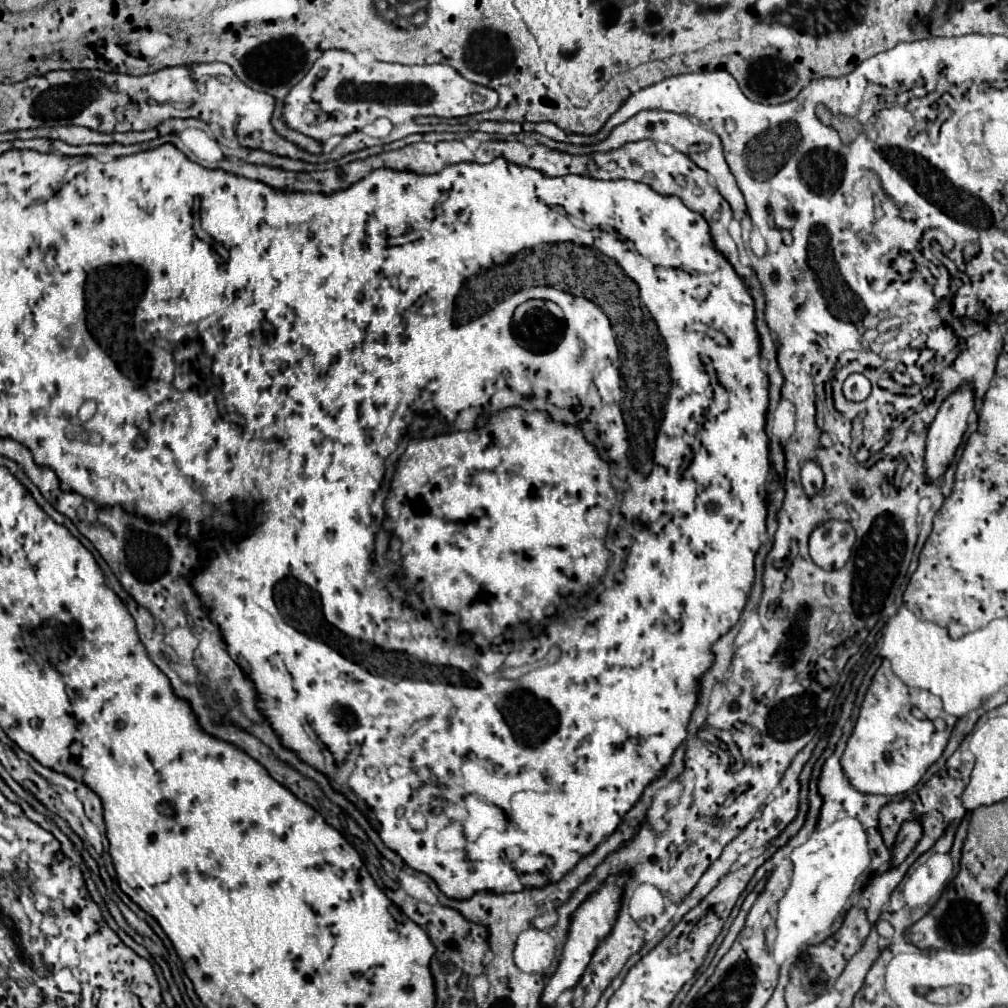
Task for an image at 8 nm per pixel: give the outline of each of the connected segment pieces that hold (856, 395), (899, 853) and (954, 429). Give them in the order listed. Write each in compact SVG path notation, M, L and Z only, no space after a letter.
M852 373L844 381L844 395L850 401L864 401L870 393L872 393L872 385L862 373Z
M918 819L906 821L898 833L896 839L896 847L894 847L894 865L900 865L918 845L918 841L922 839L922 825Z
M968 385L956 389L938 409L936 419L930 423L928 427L928 437L926 437L926 481L934 483L938 479L942 479L942 475L946 473L948 465L954 459L954 453L962 441L962 435L966 431L966 421L968 421L968 413L974 407L974 393Z

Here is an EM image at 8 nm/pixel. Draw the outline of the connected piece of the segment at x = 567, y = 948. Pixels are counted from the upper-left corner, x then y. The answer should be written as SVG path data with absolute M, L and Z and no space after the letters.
M608 877L606 885L590 895L574 913L572 917L572 925L570 925L570 933L568 933L568 939L564 943L564 951L562 951L562 957L560 957L560 965L558 965L558 971L552 975L552 979L548 979L546 983L546 989L542 993L542 1005L554 1005L556 997L566 991L566 989L572 989L580 975L584 973L596 945L602 941L602 937L606 937L606 933L610 933L614 921L616 921L616 915L618 915L618 905L620 905L620 893L622 893L622 887L614 885L616 883L616 877Z

